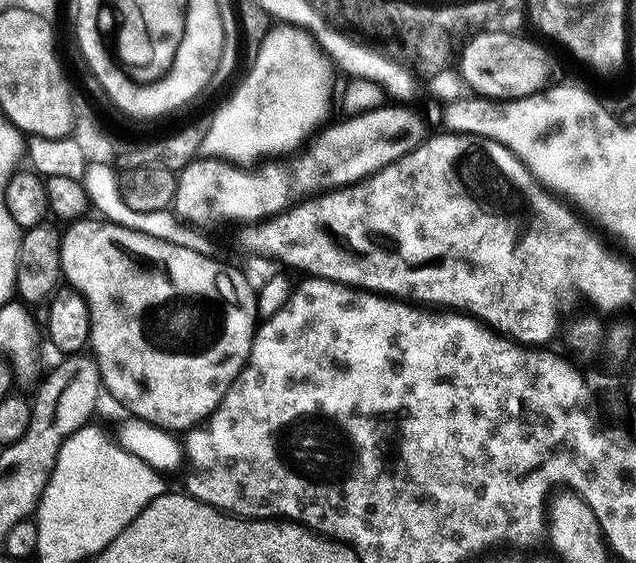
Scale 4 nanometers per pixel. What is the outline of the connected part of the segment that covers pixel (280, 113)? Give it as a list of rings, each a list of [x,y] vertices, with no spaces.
[[[277,24],[274,25],[266,33],[266,38],[259,48],[257,57],[251,65],[250,69],[245,74],[245,79],[237,86],[237,91],[214,112],[213,118],[208,119],[209,127],[207,128],[207,136],[203,136],[203,144],[201,145],[201,154],[207,158],[219,158],[223,162],[231,162],[234,164],[257,164],[262,160],[268,159],[270,156],[285,156],[281,154],[289,154],[292,150],[294,152],[300,151],[330,121],[329,109],[333,106],[333,68],[335,69],[335,62],[332,57],[329,58],[324,54],[322,43],[317,40],[309,31],[302,29],[296,25]]]

